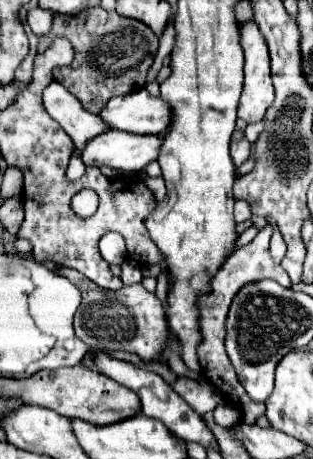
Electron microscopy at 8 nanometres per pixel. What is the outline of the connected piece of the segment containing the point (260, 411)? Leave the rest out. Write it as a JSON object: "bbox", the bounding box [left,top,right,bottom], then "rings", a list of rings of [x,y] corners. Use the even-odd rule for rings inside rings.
{"bbox":[196,227,292,423],"rings":[[[272,227],[260,229],[258,235],[246,247],[242,247],[242,249],[234,251],[232,255],[228,255],[226,261],[224,261],[224,265],[212,277],[210,291],[204,293],[202,297],[198,297],[198,301],[196,301],[196,307],[198,307],[198,327],[200,327],[200,333],[202,333],[202,341],[200,341],[200,345],[198,345],[196,351],[198,351],[202,373],[240,411],[244,423],[254,423],[254,419],[260,417],[260,415],[264,415],[266,409],[264,409],[264,403],[254,403],[246,395],[246,391],[242,391],[242,385],[238,383],[238,377],[234,375],[234,367],[232,367],[232,363],[230,363],[230,359],[226,355],[226,349],[224,349],[226,317],[228,317],[228,309],[230,309],[232,299],[236,297],[236,293],[246,283],[254,283],[254,281],[260,281],[260,279],[278,279],[278,283],[284,285],[284,287],[290,287],[292,285],[288,273],[278,263],[274,263],[272,257],[270,257],[270,253],[268,253],[270,237],[272,237]]]}

